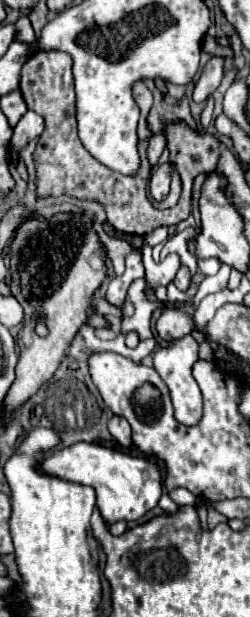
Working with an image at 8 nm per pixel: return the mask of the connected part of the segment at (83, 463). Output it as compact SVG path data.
M77 442L75 446L55 450L41 462L39 468L45 474L95 488L97 506L107 524L115 524L119 520L127 520L127 522L139 520L151 508L155 508L163 496L161 468L155 462L141 456L131 456L113 448L105 448L99 444Z

